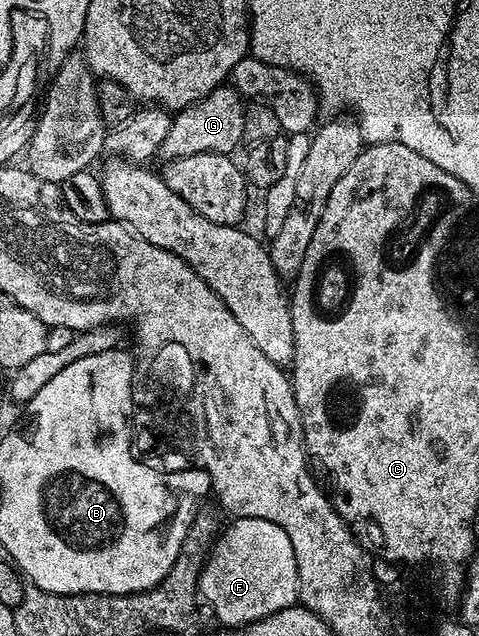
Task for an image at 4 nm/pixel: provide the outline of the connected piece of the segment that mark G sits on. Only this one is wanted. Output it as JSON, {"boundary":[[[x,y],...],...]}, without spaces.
{"boundary":[[[230,87],[214,89],[205,99],[189,107],[178,110],[171,118],[169,135],[165,135],[161,153],[164,158],[184,157],[198,153],[234,154],[234,149],[241,145],[245,131],[244,98]]]}

